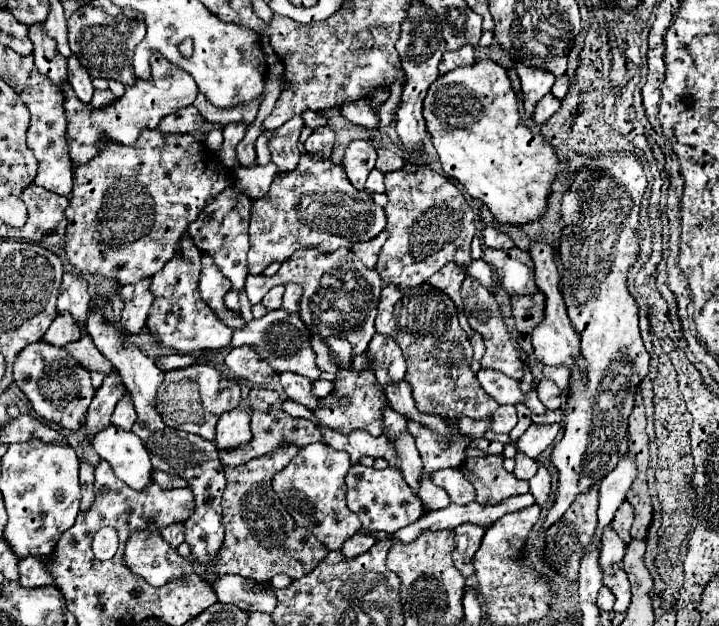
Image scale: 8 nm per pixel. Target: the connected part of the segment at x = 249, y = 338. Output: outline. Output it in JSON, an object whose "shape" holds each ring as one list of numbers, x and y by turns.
{"shape":[[282,308,268,312,260,320,248,322,242,330,234,330,232,346,242,346,242,344,254,346,256,352,268,362,284,362,288,358,288,372,296,372,312,380,318,380,320,376,320,368,316,366,316,356,310,348,310,332,306,324,298,316,288,316,286,312,282,312]]}

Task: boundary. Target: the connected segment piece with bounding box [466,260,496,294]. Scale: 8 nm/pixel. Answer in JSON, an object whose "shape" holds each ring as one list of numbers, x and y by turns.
{"shape":[[474,260,474,264,470,266,470,270,466,268,466,272,470,274,470,276,474,276,484,288,488,288,492,294,496,292,496,288,494,288,494,282,492,282,492,270,490,270,490,266,484,262,484,260]]}

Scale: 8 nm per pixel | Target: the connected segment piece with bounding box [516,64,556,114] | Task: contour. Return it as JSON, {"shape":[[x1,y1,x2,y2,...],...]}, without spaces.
{"shape":[[516,64,516,72,522,80,522,94,524,94,524,112,532,114,538,100,550,92,556,76,546,70,526,68,526,64]]}

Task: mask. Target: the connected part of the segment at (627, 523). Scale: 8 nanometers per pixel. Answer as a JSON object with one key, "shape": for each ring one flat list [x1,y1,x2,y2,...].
{"shape":[[622,502,622,506,618,508,614,520,612,520,612,528,616,530,616,534,628,544,632,540,630,536,630,526,632,526,634,514,632,514,632,506,628,502]]}

